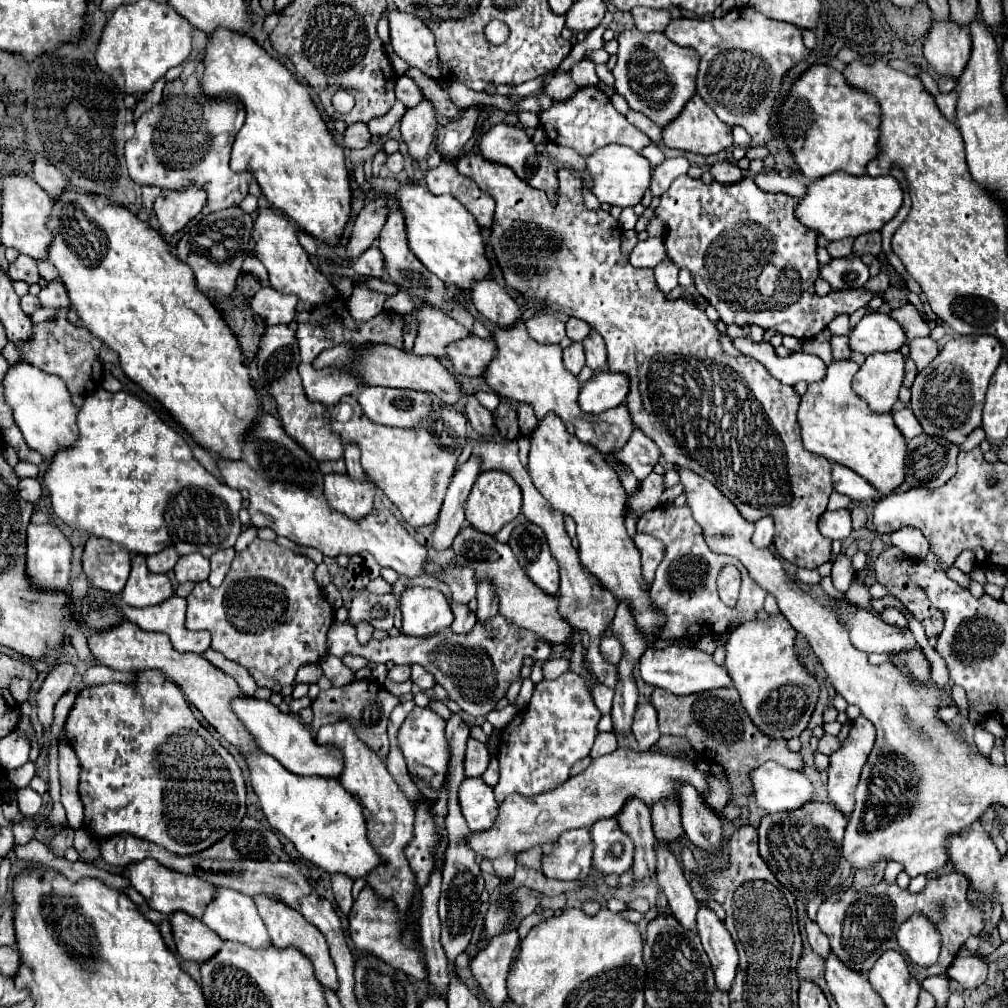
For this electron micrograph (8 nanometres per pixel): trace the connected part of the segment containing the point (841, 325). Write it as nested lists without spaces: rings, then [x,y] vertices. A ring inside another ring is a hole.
[[[839,315],[830,322],[827,328],[832,335],[843,335],[843,333],[847,333],[849,330],[849,319],[848,315]]]

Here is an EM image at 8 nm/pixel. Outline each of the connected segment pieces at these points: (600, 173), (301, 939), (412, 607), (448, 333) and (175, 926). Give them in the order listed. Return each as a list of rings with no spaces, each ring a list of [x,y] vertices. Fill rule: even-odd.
[[[608,145],[594,151],[586,157],[586,165],[594,179],[594,195],[600,203],[610,203],[618,207],[634,207],[642,201],[646,189],[652,179],[652,165],[640,153],[624,147],[624,145]]]
[[[256,897],[256,907],[258,913],[264,921],[264,925],[268,927],[268,933],[272,937],[272,943],[278,949],[286,949],[286,947],[296,947],[298,951],[302,951],[314,965],[314,973],[318,977],[318,981],[332,991],[338,991],[338,977],[336,977],[336,967],[332,965],[330,953],[328,953],[328,945],[324,935],[308,921],[304,921],[304,917],[300,917],[300,913],[296,913],[294,909],[288,909],[288,905],[280,905],[278,901],[268,901],[268,897]]]
[[[406,587],[400,595],[400,611],[402,631],[414,637],[426,637],[452,623],[450,603],[438,589]]]
[[[426,305],[416,309],[412,315],[404,315],[406,323],[412,319],[420,321],[420,331],[416,337],[416,351],[414,351],[416,355],[432,355],[436,359],[446,359],[448,345],[464,337],[470,337],[470,331],[464,325],[456,323],[442,311],[430,309]]]
[[[172,913],[170,925],[176,941],[176,953],[184,961],[194,961],[200,965],[212,959],[224,943],[200,919],[188,917],[186,913]]]

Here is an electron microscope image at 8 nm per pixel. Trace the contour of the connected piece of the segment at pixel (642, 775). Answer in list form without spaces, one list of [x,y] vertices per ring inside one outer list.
[[[620,745],[614,753],[594,759],[584,769],[584,773],[570,777],[556,789],[534,797],[506,797],[500,805],[500,821],[496,821],[488,833],[474,833],[468,845],[472,845],[472,849],[476,849],[476,853],[486,859],[496,859],[504,853],[518,855],[534,845],[542,845],[546,841],[554,843],[556,837],[568,829],[590,829],[598,819],[616,817],[628,799],[640,799],[652,807],[662,799],[678,797],[678,783],[690,783],[696,787],[700,799],[704,805],[708,805],[708,781],[696,763],[688,763],[682,757],[666,755],[656,749],[634,751],[626,745]]]

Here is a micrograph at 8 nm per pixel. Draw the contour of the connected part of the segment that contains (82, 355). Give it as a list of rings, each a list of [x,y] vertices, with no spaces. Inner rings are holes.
[[[60,309],[56,321],[52,323],[36,323],[34,325],[34,333],[32,339],[18,345],[16,349],[24,355],[24,359],[42,369],[44,373],[50,375],[58,375],[60,379],[64,379],[68,391],[80,393],[80,395],[90,395],[92,391],[96,391],[96,387],[102,381],[102,365],[98,361],[98,351],[102,347],[102,341],[92,335],[86,327],[74,327],[66,315],[70,309]]]

